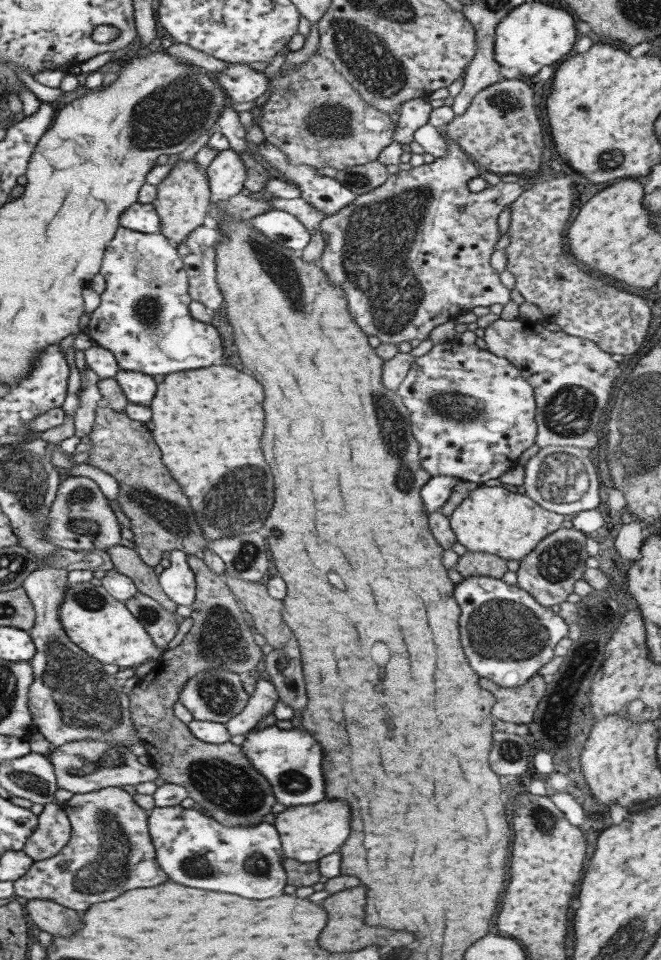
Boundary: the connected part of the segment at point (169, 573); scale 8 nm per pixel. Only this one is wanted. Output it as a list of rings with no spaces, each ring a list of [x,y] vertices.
[[[169,550],[169,566],[158,574],[159,586],[179,606],[190,606],[195,598],[193,573],[186,563],[186,554],[178,550]]]

